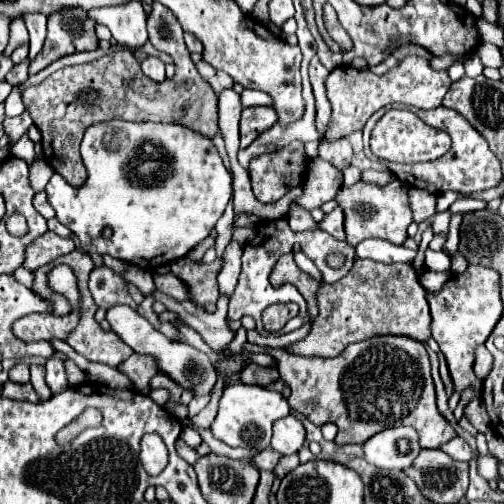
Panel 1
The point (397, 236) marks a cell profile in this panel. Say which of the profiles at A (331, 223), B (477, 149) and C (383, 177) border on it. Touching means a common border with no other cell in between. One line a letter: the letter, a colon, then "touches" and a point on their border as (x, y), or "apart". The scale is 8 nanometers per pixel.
A: touches (343, 221)
B: touches (404, 183)
C: touches (377, 183)

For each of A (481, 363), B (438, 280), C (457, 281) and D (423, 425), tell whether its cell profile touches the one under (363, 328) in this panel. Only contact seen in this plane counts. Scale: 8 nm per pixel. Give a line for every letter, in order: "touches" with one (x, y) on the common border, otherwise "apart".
A: apart
B: touches (421, 284)
C: touches (429, 314)
D: touches (356, 342)

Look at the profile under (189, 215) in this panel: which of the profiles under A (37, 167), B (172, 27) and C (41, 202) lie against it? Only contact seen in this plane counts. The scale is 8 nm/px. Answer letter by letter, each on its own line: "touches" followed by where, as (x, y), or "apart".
A: touches (48, 181)
B: touches (81, 159)
C: touches (50, 203)

